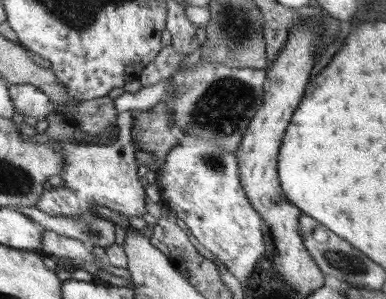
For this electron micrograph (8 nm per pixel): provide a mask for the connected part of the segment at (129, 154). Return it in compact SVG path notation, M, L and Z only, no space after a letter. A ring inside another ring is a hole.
M124 111L118 115L118 135L110 144L87 142L49 141L65 157L65 168L61 173L64 185L46 190L36 206L40 211L54 216L80 216L86 212L97 213L92 205L109 207L126 217L142 217L146 213L146 193L138 179L136 149L132 143L132 117L134 112Z

